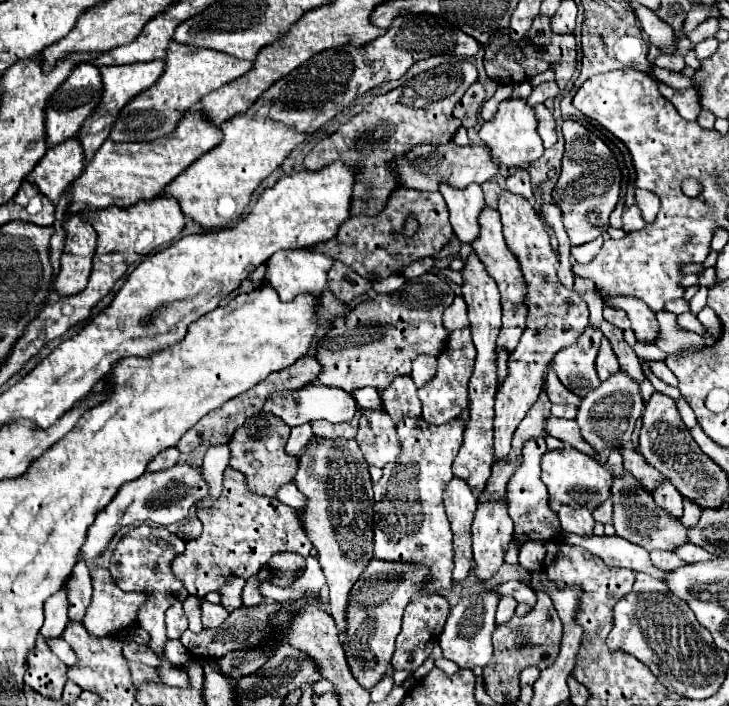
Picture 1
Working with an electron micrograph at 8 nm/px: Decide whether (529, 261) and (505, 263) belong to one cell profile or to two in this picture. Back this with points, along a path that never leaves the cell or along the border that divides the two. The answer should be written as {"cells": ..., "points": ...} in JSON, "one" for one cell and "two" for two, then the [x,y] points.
{"cells":"two","points":[[498,210],[501,216],[506,246],[516,257],[524,277],[524,284],[526,285],[524,304],[527,306],[527,316]]}

